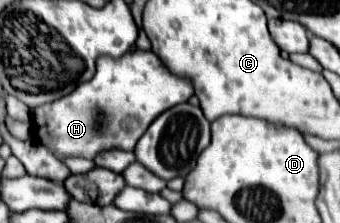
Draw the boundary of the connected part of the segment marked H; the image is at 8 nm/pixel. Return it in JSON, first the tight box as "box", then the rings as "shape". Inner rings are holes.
{"box":[34,50,194,160],"shape":[[[132,50],[132,52],[126,52],[120,60],[112,60],[110,56],[100,56],[100,60],[96,60],[96,74],[92,80],[80,84],[68,96],[62,96],[60,100],[54,100],[54,102],[44,104],[34,110],[36,138],[38,138],[38,128],[42,126],[48,134],[48,138],[38,138],[38,140],[58,160],[66,160],[66,158],[94,160],[98,154],[102,154],[106,150],[114,150],[114,148],[134,150],[136,142],[146,132],[148,124],[152,124],[152,120],[156,116],[160,116],[160,112],[164,112],[164,108],[172,108],[172,104],[180,104],[180,102],[188,100],[192,94],[194,94],[192,82],[188,78],[172,74],[154,52]]]}

